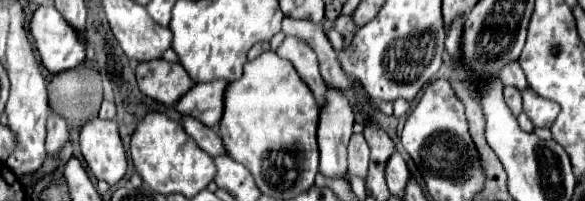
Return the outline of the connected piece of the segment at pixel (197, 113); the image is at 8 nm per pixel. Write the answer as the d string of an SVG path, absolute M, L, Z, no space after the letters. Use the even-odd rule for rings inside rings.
M207 82L207 84L195 84L189 94L185 94L177 102L179 114L189 114L197 120L201 120L205 126L217 126L225 108L225 90L229 82Z

